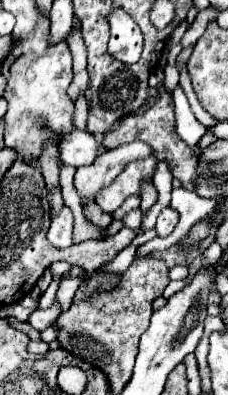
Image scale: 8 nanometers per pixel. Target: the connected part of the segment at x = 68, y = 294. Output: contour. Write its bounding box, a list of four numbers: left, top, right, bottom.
[56,278,82,310]

